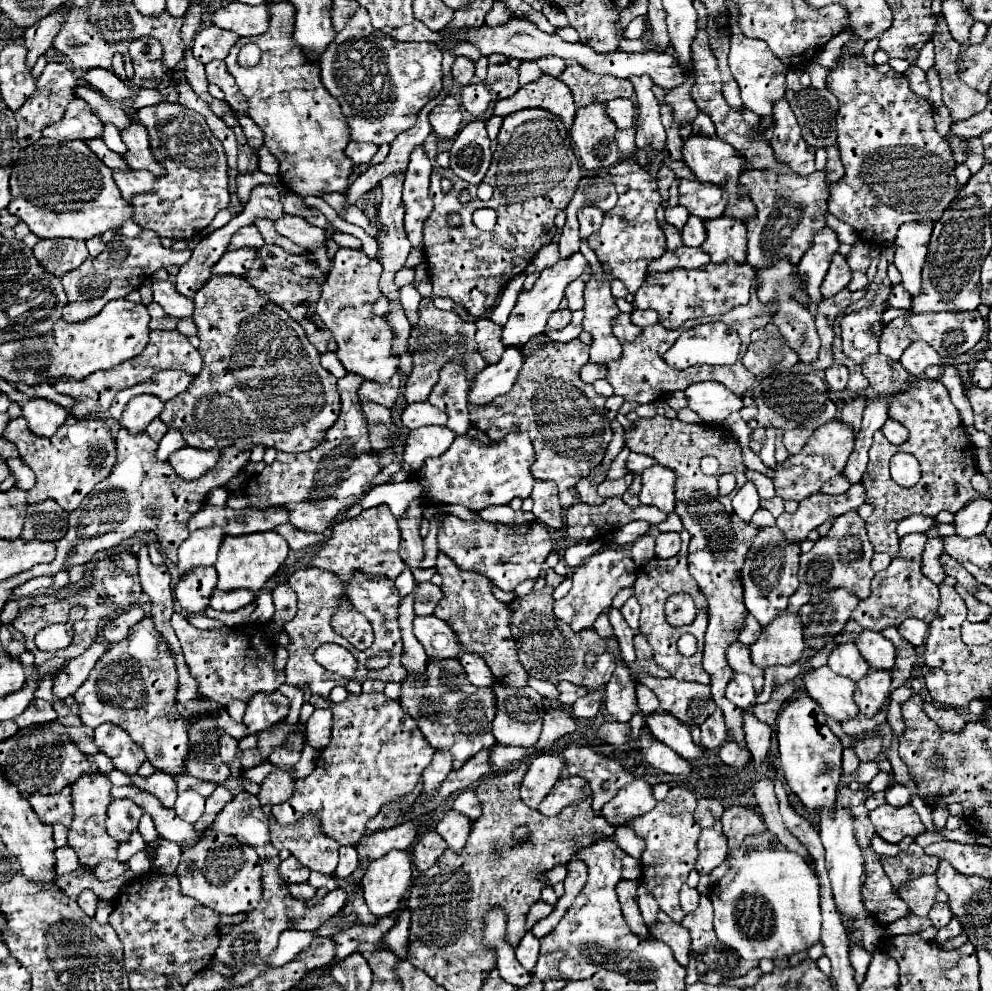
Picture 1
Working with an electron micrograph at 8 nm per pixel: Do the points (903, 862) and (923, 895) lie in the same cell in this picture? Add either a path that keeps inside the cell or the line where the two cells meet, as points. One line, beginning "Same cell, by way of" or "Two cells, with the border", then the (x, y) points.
Two cells, with the border (895, 890), (900, 885), (902, 885), (902, 883), (907, 883), (912, 879), (917, 879), (918, 877), (921, 877), (922, 875), (936, 874)

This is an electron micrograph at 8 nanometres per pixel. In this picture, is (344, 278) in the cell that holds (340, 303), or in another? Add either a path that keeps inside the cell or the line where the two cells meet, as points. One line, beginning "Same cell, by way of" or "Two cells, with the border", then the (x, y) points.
Same cell, by way of (341, 290)

